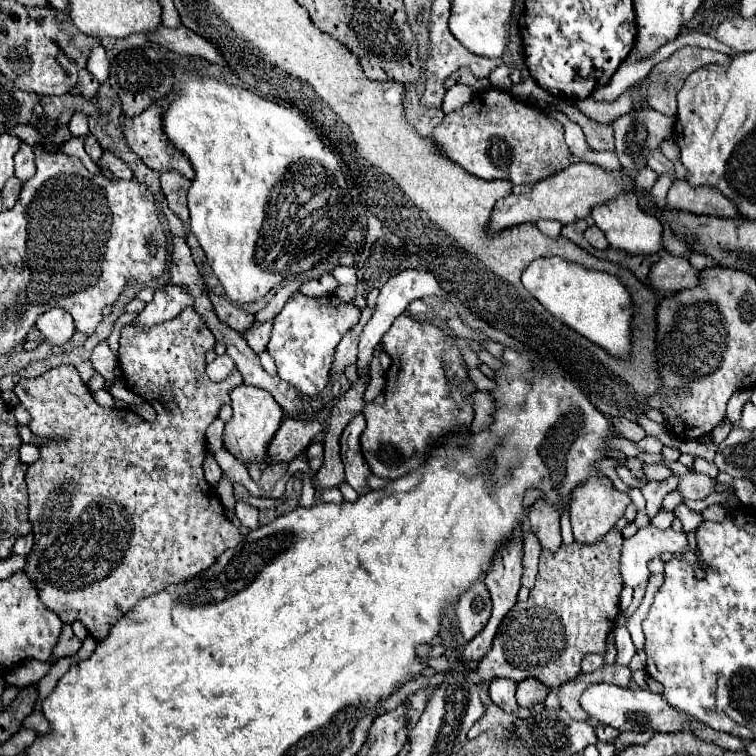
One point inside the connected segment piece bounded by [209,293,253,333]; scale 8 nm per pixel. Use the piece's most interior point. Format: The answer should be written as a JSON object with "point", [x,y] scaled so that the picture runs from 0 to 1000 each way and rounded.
{"point":[310,419]}

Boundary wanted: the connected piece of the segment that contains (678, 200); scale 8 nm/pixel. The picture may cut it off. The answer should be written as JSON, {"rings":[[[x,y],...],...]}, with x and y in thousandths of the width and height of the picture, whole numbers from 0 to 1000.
{"rings":[[[893,239],[882,255],[882,271],[898,279],[943,287],[980,287],[975,274],[943,247],[917,247],[909,239]]]}

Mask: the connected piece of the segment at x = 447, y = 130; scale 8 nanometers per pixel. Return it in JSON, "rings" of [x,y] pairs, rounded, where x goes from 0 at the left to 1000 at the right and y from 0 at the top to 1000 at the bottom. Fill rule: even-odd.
{"rings":[[[657,115],[628,123],[623,136],[589,152],[570,181],[594,210],[644,239],[676,237],[681,245],[710,242],[737,229],[737,224],[747,224],[755,208],[739,160]]]}

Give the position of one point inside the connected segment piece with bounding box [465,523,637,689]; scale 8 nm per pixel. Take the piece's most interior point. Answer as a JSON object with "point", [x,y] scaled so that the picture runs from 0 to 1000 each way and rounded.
{"point":[758,802]}

